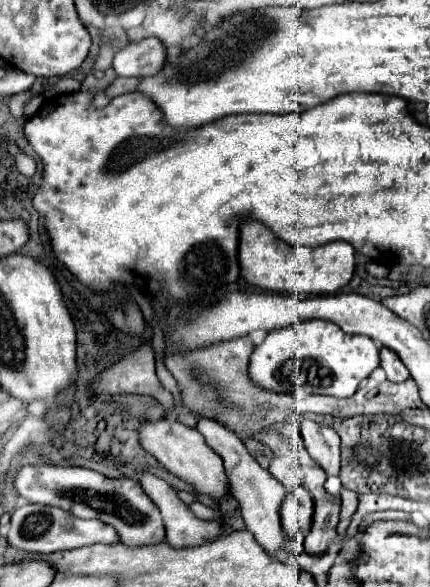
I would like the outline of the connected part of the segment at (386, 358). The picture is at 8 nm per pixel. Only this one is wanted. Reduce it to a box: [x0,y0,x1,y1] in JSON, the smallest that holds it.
[381,346,409,382]

